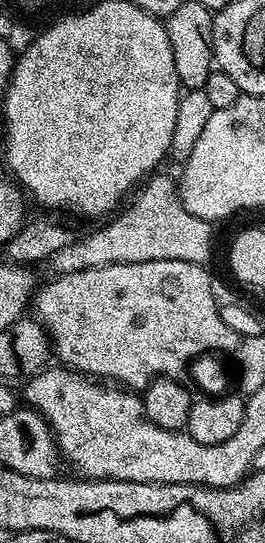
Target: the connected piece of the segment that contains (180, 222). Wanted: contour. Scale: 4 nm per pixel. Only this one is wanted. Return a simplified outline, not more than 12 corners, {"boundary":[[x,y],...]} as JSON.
{"boundary":[[159,173],[110,223],[50,254],[57,277],[92,267],[205,264],[213,224]]}

